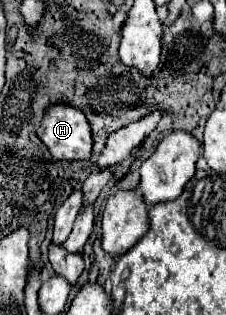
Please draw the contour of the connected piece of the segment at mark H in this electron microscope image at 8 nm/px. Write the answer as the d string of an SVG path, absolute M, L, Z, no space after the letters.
M69 104L47 108L37 136L55 160L89 160L91 156L91 126L79 108Z

